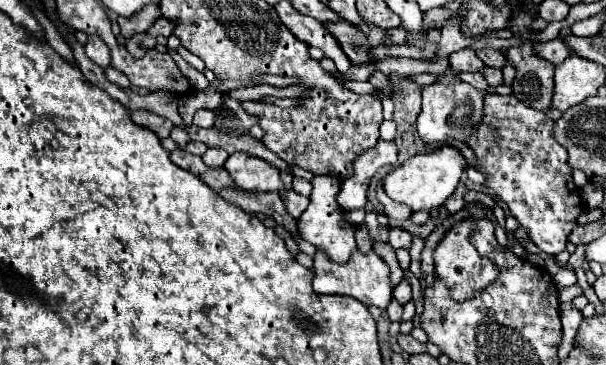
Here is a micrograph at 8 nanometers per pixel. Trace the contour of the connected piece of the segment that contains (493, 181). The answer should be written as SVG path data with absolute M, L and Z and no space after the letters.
M487 95L483 105L483 119L477 125L475 133L467 139L467 145L475 153L475 169L485 175L485 187L495 191L507 205L511 215L519 221L519 225L527 231L529 239L547 255L557 255L565 251L565 243L569 237L569 229L575 229L577 217L583 211L579 189L575 187L573 167L567 163L567 149L553 139L555 121L547 117L543 111L531 109L517 101L515 95Z

